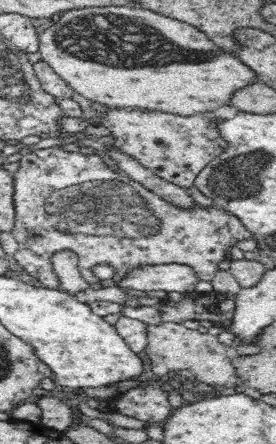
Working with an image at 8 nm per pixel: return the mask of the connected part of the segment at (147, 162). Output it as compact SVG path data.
M105 107L95 124L104 126L114 136L114 150L132 157L145 169L158 174L158 178L185 189L193 186L197 174L224 150L224 142L216 138L216 130L212 130L210 122L198 116L186 118L162 112Z

